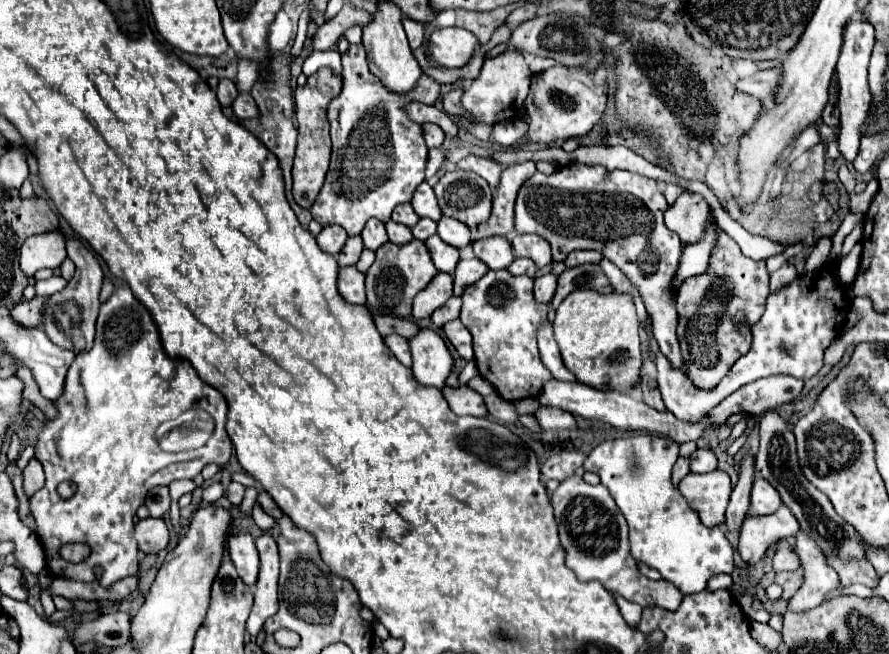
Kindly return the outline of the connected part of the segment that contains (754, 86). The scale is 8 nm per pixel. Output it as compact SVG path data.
M772 68L772 70L762 70L750 78L740 80L738 88L742 92L748 92L748 94L760 98L766 104L774 104L780 80L782 80L782 68Z

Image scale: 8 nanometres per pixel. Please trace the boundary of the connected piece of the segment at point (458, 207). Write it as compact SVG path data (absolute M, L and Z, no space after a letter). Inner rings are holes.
M446 172L434 186L434 192L442 214L464 222L470 230L478 228L482 222L486 222L486 218L490 218L492 190L488 182L474 172Z

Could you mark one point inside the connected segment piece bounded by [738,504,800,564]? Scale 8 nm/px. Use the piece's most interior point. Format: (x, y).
(758, 532)

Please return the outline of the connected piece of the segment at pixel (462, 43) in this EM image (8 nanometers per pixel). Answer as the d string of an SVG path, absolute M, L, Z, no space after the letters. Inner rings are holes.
M454 26L454 28L434 30L426 44L426 52L430 60L438 66L462 68L474 54L476 44L478 40L472 32Z

